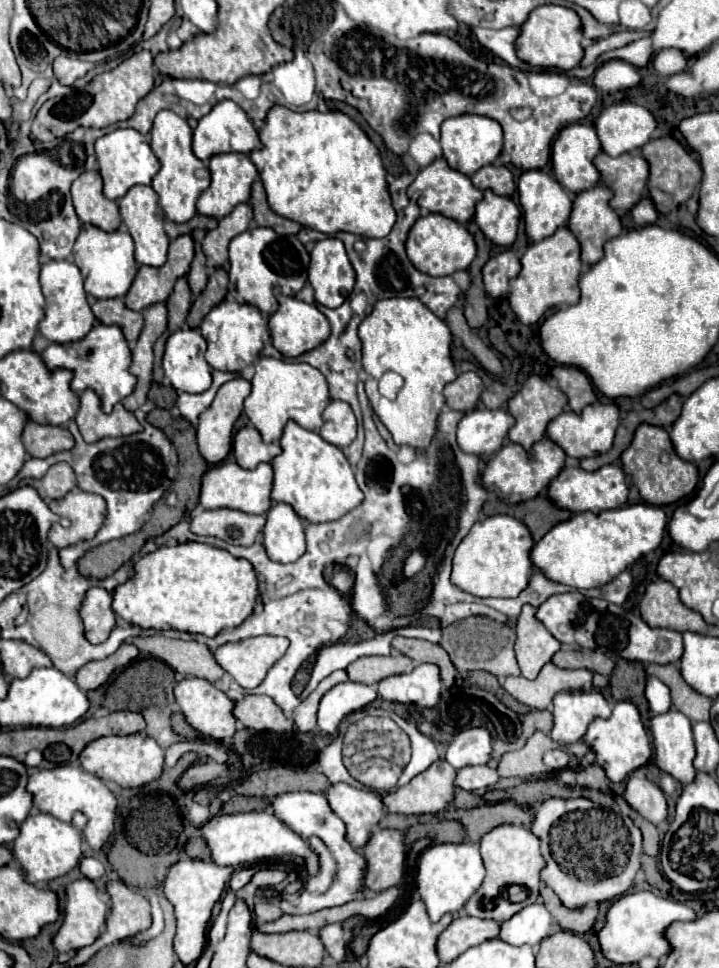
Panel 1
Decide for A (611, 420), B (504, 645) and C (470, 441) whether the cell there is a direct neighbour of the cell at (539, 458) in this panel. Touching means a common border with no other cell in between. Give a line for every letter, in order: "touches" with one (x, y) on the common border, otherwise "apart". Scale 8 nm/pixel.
A: touches (557, 445)
B: apart
C: touches (499, 450)

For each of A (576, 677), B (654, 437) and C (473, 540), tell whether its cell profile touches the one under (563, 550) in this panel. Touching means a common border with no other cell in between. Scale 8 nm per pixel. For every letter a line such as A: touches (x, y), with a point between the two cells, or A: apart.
A: apart
B: touches (652, 504)
C: touches (530, 555)

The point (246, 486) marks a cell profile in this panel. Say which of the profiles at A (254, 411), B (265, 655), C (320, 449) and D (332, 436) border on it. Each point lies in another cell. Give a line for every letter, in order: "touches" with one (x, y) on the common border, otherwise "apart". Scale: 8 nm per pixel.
A: apart
B: apart
C: touches (272, 482)
D: apart

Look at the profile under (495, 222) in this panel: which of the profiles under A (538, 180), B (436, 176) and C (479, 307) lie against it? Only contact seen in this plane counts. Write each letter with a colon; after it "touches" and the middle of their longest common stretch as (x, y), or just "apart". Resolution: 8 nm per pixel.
A: touches (520, 209)
B: touches (476, 205)
C: touches (482, 231)

